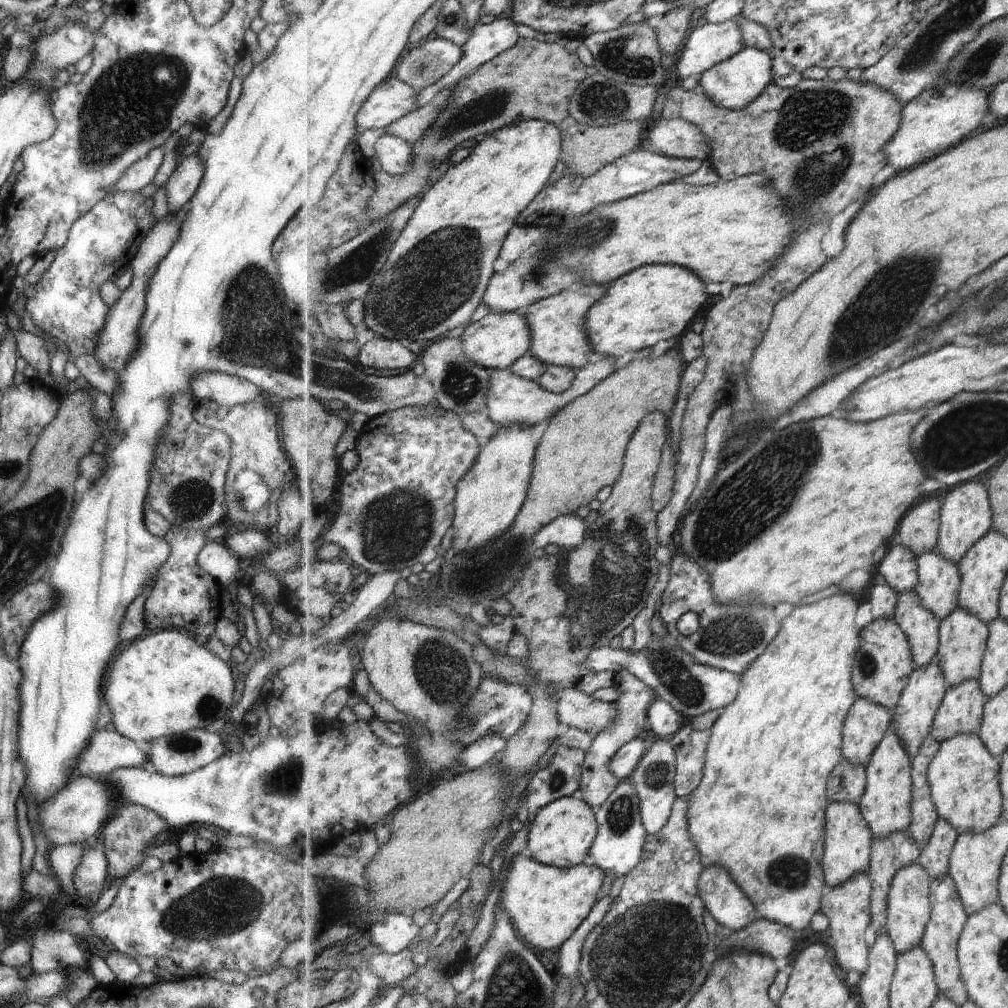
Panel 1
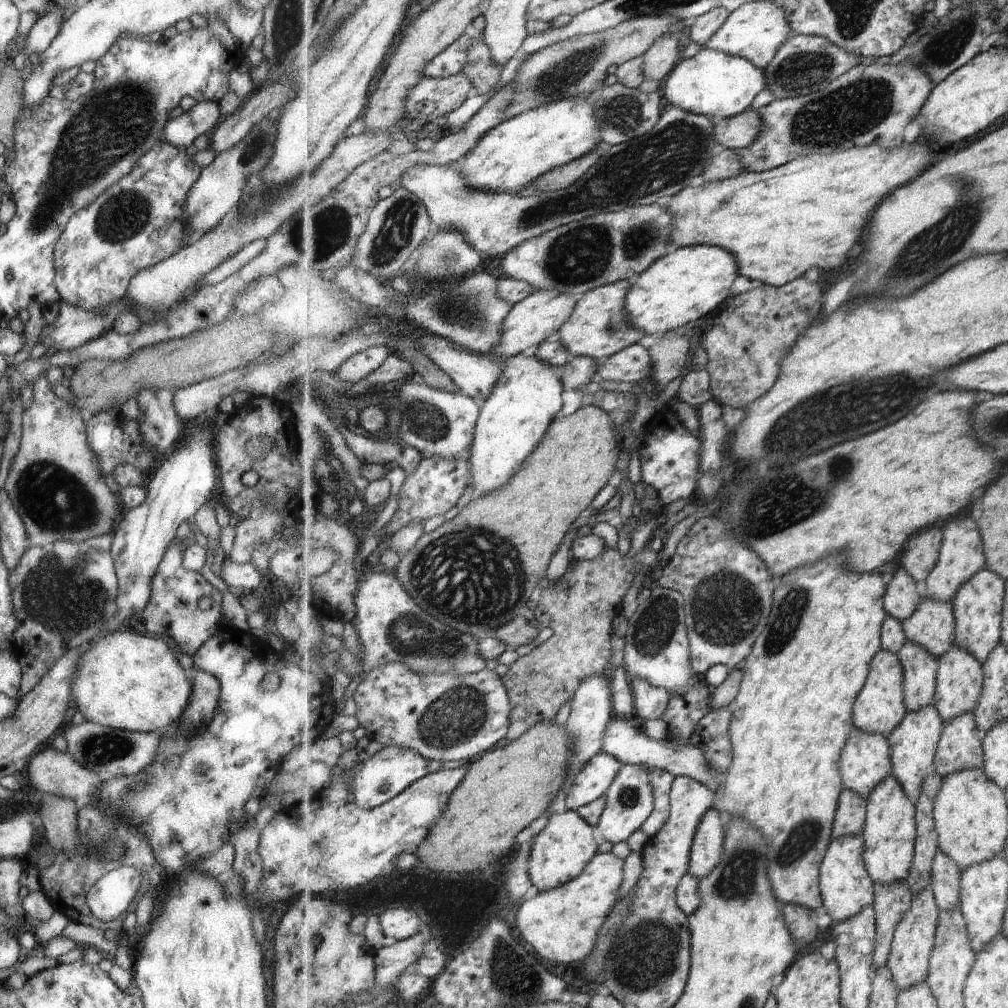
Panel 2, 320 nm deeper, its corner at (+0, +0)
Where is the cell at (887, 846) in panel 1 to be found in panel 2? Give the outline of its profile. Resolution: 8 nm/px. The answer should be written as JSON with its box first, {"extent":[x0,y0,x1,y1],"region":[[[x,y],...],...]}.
{"extent":[874,882,914,970],"region":[[[907,882],[876,886],[877,946],[874,962],[877,970],[888,964],[897,927],[912,909],[914,896]]]}

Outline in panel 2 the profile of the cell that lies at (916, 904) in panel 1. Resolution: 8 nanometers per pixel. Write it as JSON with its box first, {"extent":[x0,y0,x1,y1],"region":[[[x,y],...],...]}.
{"extent":[887,889,940,991],"region":[[[925,889],[923,893],[914,894],[912,909],[897,927],[892,944],[892,954],[887,965],[889,970],[892,970],[893,978],[901,991],[928,980],[930,957],[936,944],[936,930],[940,921],[940,911],[936,894],[932,889]]]}

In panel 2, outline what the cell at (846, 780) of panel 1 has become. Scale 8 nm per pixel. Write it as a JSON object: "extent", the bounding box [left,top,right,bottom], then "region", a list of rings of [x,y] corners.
{"extent":[832,789,868,840],"region":[[[844,789],[840,796],[840,808],[832,832],[832,840],[864,833],[868,800],[860,794]]]}

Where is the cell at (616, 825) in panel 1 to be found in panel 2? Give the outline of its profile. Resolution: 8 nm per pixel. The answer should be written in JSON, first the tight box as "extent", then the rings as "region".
{"extent":[597,763,655,844],"region":[[[624,763],[605,795],[608,798],[608,804],[601,815],[597,828],[603,834],[603,838],[612,844],[625,842],[635,830],[641,830],[645,821],[655,810],[654,788],[649,769],[644,765]]]}

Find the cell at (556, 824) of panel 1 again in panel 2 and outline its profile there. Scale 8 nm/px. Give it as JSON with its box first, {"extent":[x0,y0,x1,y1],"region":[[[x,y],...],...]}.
{"extent":[529,811,597,892],"region":[[[565,811],[560,815],[547,817],[532,843],[529,855],[530,877],[539,892],[553,890],[575,880],[584,873],[588,864],[596,857],[597,844],[591,826],[578,812]]]}

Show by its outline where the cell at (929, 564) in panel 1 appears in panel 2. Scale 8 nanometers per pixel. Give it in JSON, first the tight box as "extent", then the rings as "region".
{"extent":[903,598,956,659],"region":[[[922,598],[915,614],[903,622],[906,637],[925,647],[938,659],[956,644],[956,613],[953,603]]]}

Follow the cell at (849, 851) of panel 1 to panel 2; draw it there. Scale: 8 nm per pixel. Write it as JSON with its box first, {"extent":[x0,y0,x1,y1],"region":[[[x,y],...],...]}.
{"extent":[821,835,876,923],"region":[[[861,835],[841,837],[832,841],[821,866],[821,892],[824,907],[836,923],[848,921],[864,909],[873,907],[876,900],[876,884],[864,861],[864,837]]]}

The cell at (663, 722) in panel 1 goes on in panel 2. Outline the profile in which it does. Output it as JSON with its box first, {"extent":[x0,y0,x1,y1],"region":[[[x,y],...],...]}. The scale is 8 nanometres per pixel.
{"extent":[631,677,671,719],"region":[[[641,677],[631,679],[634,690],[636,714],[645,719],[659,719],[666,711],[671,694],[667,689],[655,686]]]}

